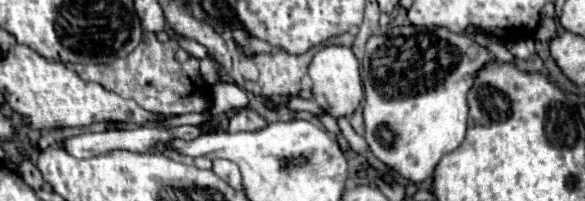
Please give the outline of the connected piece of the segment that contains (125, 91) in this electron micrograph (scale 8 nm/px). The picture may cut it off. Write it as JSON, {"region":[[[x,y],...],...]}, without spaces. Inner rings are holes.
{"region":[[[143,32],[141,44],[127,58],[117,58],[109,64],[89,64],[89,66],[65,64],[65,66],[75,70],[83,80],[97,82],[123,98],[133,98],[147,112],[163,116],[181,116],[191,112],[203,114],[213,106],[211,88],[199,74],[197,58],[191,56],[185,64],[175,60],[177,48],[179,44],[173,38],[169,38],[167,42],[159,42],[153,32]]]}

